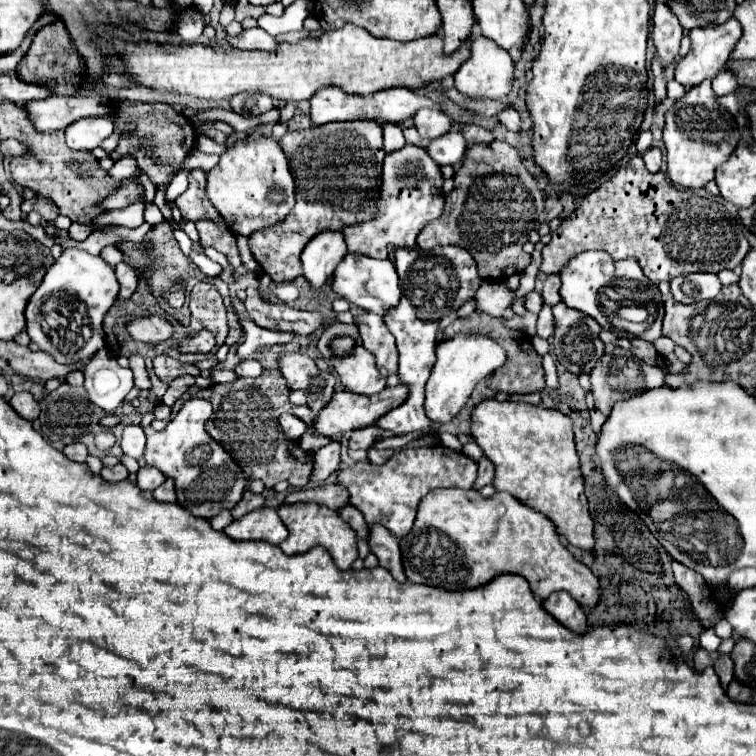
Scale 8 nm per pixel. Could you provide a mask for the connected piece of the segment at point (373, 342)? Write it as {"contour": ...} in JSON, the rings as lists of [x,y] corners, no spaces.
{"contour":[[[364,312],[356,318],[360,336],[364,340],[364,348],[376,356],[376,366],[382,376],[396,374],[398,370],[398,350],[394,336],[386,328],[382,316],[374,312]]]}

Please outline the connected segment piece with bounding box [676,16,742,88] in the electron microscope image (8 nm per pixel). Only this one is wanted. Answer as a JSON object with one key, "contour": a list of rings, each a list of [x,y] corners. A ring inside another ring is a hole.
{"contour":[[[732,16],[728,22],[724,24],[710,24],[710,26],[704,26],[704,28],[694,28],[690,30],[690,40],[692,40],[692,50],[678,62],[676,66],[676,80],[686,86],[686,88],[694,88],[698,86],[702,80],[706,78],[714,78],[728,62],[736,42],[740,40],[742,36],[742,26],[740,22]]]}

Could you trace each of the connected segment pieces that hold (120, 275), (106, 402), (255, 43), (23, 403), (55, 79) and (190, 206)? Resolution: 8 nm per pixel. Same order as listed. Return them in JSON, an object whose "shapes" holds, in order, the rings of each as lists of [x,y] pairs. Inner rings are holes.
{"shapes":[[[[122,260],[118,266],[116,266],[116,278],[120,282],[120,300],[126,300],[134,294],[136,290],[136,284],[138,284],[138,276],[136,276],[136,270],[126,262]]],[[[106,348],[98,350],[98,354],[86,362],[82,372],[86,376],[84,386],[90,400],[106,414],[112,414],[134,388],[132,370],[122,368]]],[[[250,28],[250,30],[242,30],[238,36],[228,36],[226,34],[226,42],[234,48],[242,48],[242,50],[274,50],[274,46],[278,46],[278,42],[264,32],[262,28]]],[[[16,392],[10,398],[10,406],[26,420],[34,420],[40,416],[40,404],[34,400],[30,392]]],[[[56,20],[54,24],[48,24],[42,30],[38,30],[28,54],[20,60],[16,72],[24,82],[42,84],[42,86],[50,88],[54,94],[76,94],[80,72],[82,72],[82,62],[84,60],[76,52],[66,26],[60,20]]],[[[192,170],[188,176],[188,190],[176,198],[176,206],[184,220],[198,222],[202,218],[212,222],[224,222],[212,202],[206,196],[206,174],[204,170]]]]}

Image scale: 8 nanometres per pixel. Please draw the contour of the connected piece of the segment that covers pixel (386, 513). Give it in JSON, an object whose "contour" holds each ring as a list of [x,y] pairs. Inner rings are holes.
{"contour":[[[434,446],[434,448],[406,448],[406,450],[396,452],[382,466],[376,466],[372,462],[356,462],[354,466],[338,472],[338,482],[348,488],[352,506],[356,506],[364,514],[364,520],[370,526],[372,524],[382,524],[396,538],[404,538],[406,534],[410,534],[410,530],[414,526],[416,508],[418,508],[420,500],[430,490],[434,490],[434,488],[462,488],[462,490],[470,490],[472,484],[474,484],[474,480],[476,480],[476,468],[478,466],[476,466],[474,460],[470,460],[462,452],[456,452],[456,450],[450,450],[450,448],[444,448],[444,446]]]}

